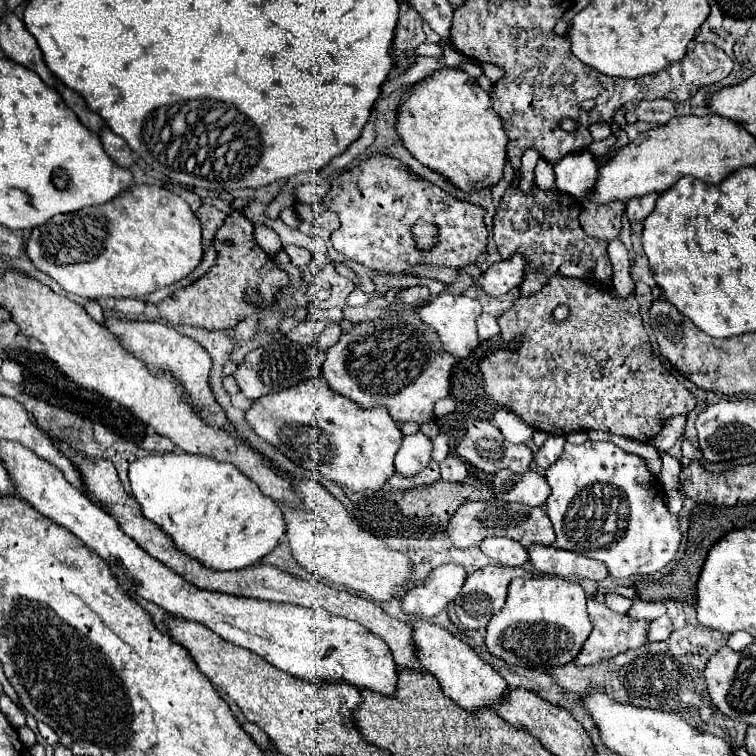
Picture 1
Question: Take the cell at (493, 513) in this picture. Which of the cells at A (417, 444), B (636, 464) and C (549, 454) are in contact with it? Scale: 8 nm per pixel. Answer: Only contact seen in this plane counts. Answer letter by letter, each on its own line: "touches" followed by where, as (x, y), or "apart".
A: apart
B: touches (551, 522)
C: apart

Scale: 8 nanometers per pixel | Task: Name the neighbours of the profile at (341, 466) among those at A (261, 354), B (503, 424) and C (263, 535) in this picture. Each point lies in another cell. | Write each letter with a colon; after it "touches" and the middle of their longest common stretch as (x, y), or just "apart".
A: touches (289, 387)
B: apart
C: apart

